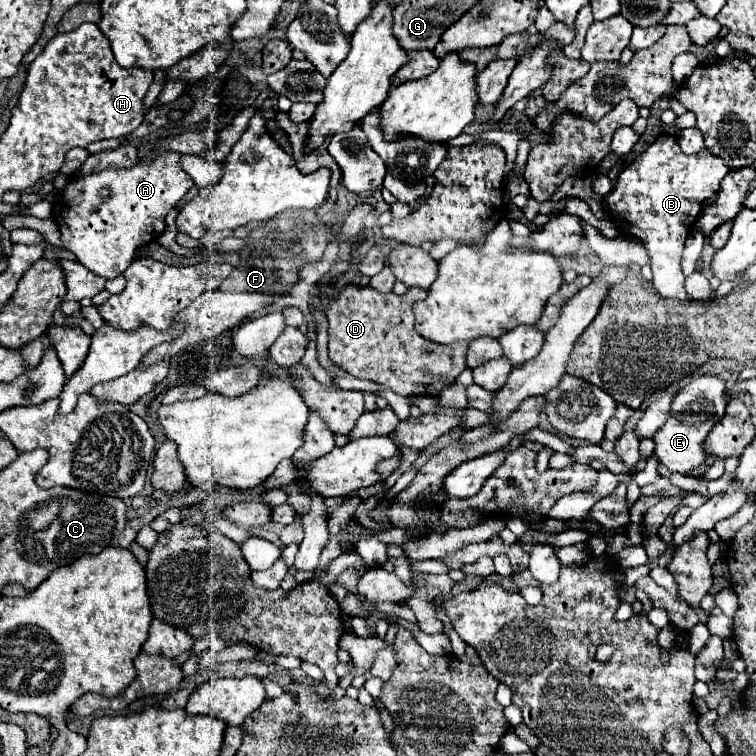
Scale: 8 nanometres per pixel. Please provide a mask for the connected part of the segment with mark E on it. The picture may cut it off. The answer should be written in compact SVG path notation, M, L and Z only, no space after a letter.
M698 376L672 398L668 422L652 436L656 444L654 456L668 472L686 474L688 470L694 470L704 462L704 438L708 436L712 426L724 416L726 410L726 400L722 398L724 390L724 380L716 376Z

